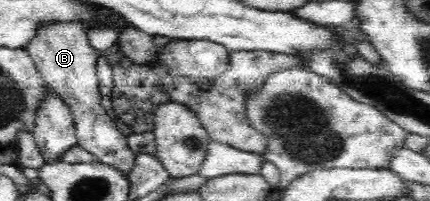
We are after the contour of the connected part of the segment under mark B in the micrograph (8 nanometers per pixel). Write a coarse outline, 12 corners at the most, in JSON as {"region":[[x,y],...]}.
{"region":[[52,20],[26,51],[69,105],[76,144],[128,176],[136,154],[102,108],[82,25]]}

